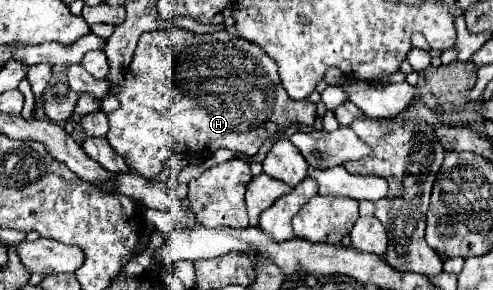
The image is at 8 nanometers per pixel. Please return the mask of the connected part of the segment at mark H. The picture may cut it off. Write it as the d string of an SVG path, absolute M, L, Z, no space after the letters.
M177 26L147 33L151 34L139 38L132 62L126 70L123 90L119 94L121 106L107 114L107 140L127 160L131 170L141 176L155 178L171 154L201 152L203 156L209 156L219 148L229 148L255 156L267 134L275 134L281 126L295 122L311 126L315 122L315 104L289 100L281 86L277 64L265 56L259 46L237 38L235 34L193 34Z

